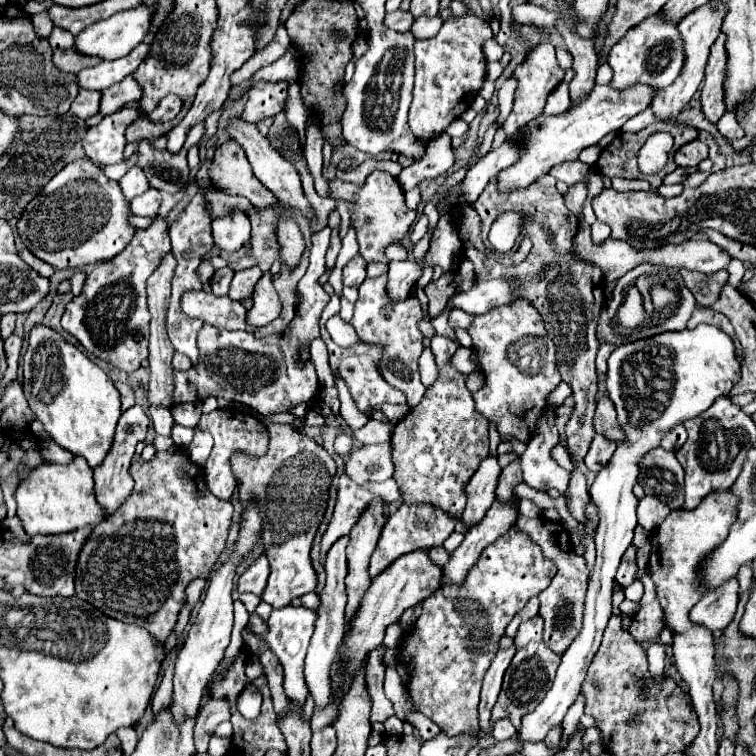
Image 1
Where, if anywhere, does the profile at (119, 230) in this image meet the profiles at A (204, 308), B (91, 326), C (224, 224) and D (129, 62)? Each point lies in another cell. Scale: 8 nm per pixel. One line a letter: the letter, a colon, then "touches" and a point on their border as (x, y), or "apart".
A: apart
B: touches (123, 249)
C: apart
D: apart

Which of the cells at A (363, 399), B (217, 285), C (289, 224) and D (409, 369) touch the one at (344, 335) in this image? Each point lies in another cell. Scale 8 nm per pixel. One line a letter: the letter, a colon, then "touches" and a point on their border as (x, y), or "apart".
A: touches (331, 337)
B: apart
C: apart
D: touches (355, 331)

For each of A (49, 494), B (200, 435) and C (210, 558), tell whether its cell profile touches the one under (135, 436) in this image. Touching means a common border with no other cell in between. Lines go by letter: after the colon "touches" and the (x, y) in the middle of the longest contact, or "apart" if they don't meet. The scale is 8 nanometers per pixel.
A: touches (95, 495)
B: apart
C: touches (132, 489)

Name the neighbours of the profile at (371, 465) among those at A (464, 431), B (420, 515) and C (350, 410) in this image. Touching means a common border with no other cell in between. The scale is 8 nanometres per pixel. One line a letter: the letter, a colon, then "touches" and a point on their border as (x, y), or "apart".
A: touches (392, 459)
B: apart
C: apart

